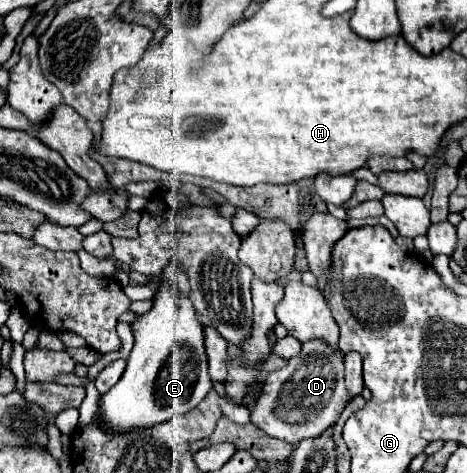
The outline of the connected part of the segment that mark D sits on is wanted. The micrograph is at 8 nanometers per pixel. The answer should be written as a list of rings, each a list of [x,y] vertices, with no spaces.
[[[321,340],[305,342],[303,350],[295,358],[291,358],[285,368],[281,368],[279,372],[267,374],[263,390],[259,394],[259,400],[251,408],[251,422],[269,436],[275,436],[283,442],[299,444],[303,438],[315,438],[323,430],[333,426],[337,422],[339,414],[343,412],[345,402],[347,402],[347,388],[345,388],[345,380],[343,380],[343,356],[341,356],[341,352],[327,348],[327,344],[323,344]]]

